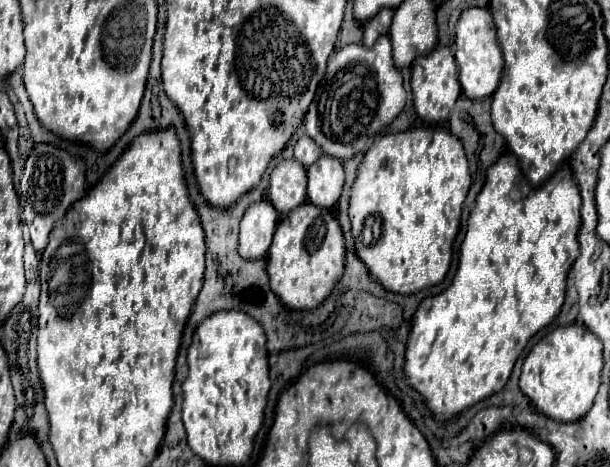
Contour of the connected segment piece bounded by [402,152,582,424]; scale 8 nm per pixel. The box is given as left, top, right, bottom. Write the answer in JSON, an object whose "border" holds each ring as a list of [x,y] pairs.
{"border":[[[504,154],[490,170],[488,170],[488,176],[486,176],[486,184],[484,188],[480,190],[478,198],[476,198],[476,206],[468,218],[468,232],[466,232],[466,238],[462,240],[462,246],[460,246],[460,266],[458,266],[458,272],[454,276],[454,282],[440,294],[440,296],[432,296],[432,298],[426,298],[422,300],[422,304],[418,306],[416,314],[414,314],[414,324],[412,324],[412,330],[410,330],[410,338],[406,342],[406,354],[404,354],[404,368],[402,368],[402,374],[404,374],[404,380],[406,384],[416,390],[422,400],[426,402],[428,410],[432,412],[434,420],[440,422],[440,424],[448,424],[452,422],[460,412],[464,412],[466,408],[478,404],[480,400],[492,396],[494,392],[498,392],[500,388],[504,388],[504,384],[508,382],[510,378],[510,372],[514,368],[514,362],[518,360],[518,356],[522,354],[524,346],[528,344],[528,340],[540,332],[542,328],[546,328],[560,312],[562,304],[564,304],[564,296],[566,296],[566,276],[568,276],[568,270],[570,266],[574,264],[574,260],[578,258],[578,228],[580,228],[580,192],[578,192],[578,186],[570,174],[568,168],[562,168],[558,170],[550,180],[546,180],[546,184],[538,186],[538,188],[530,188],[530,192],[526,194],[516,194],[516,188],[518,188],[518,182],[522,180],[522,170],[520,170],[520,164],[516,160],[514,154]]]}

